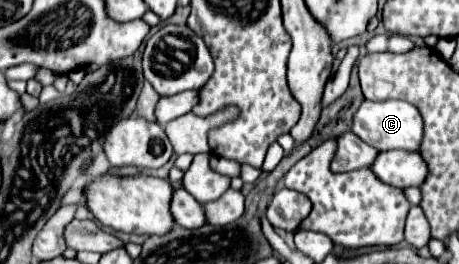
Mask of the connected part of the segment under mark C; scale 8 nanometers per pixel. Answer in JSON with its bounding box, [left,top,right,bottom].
[352,99,424,151]

